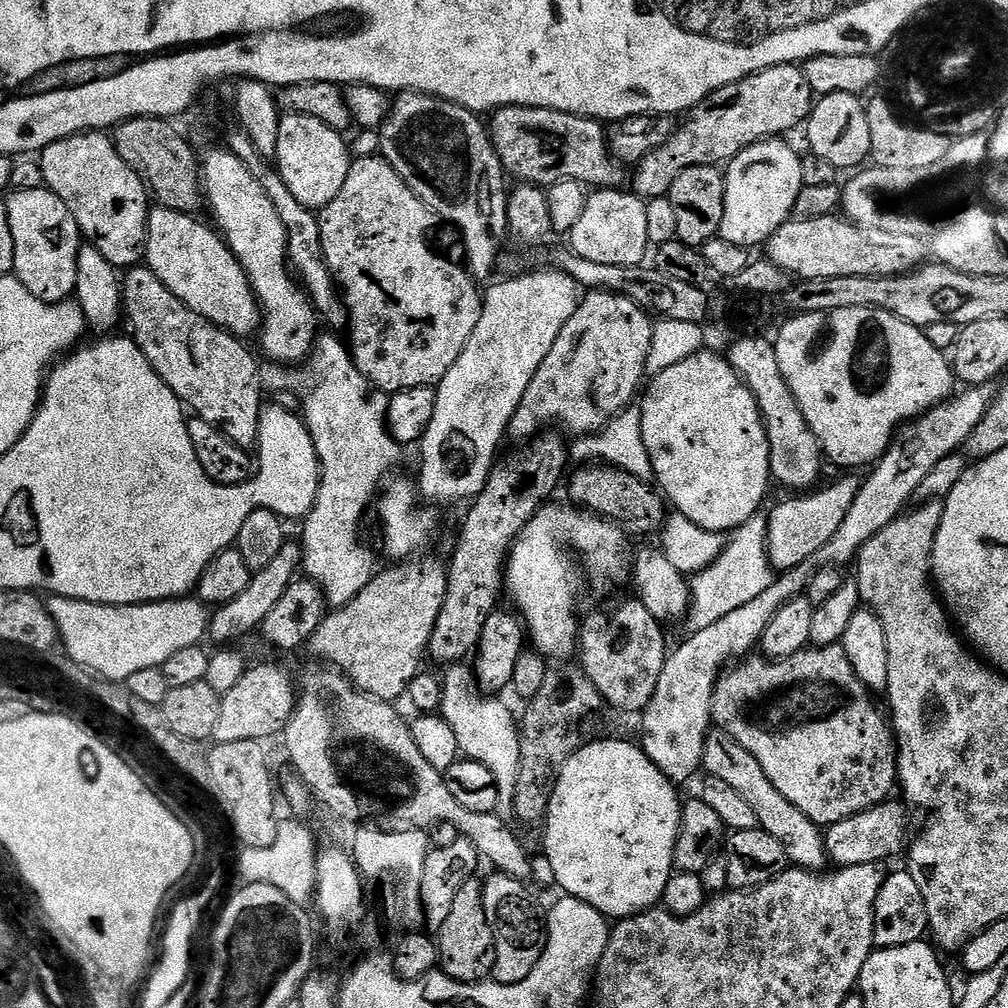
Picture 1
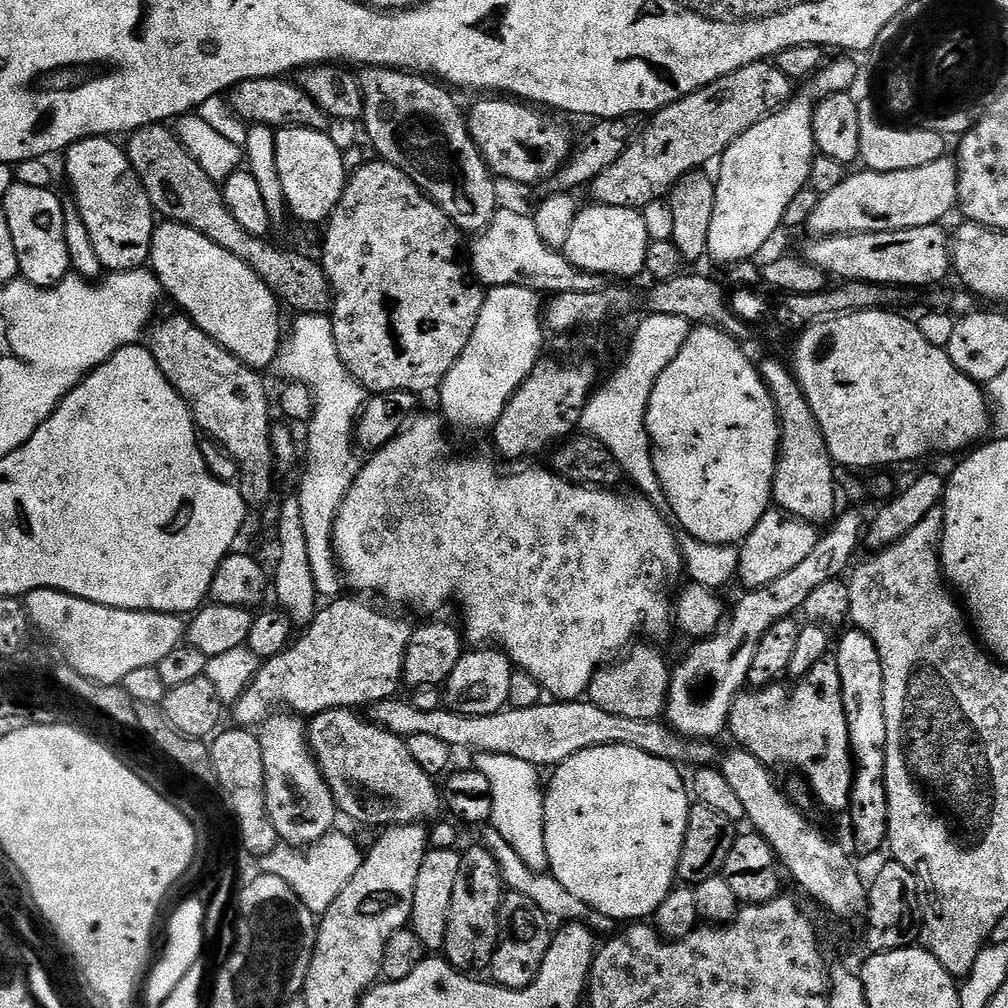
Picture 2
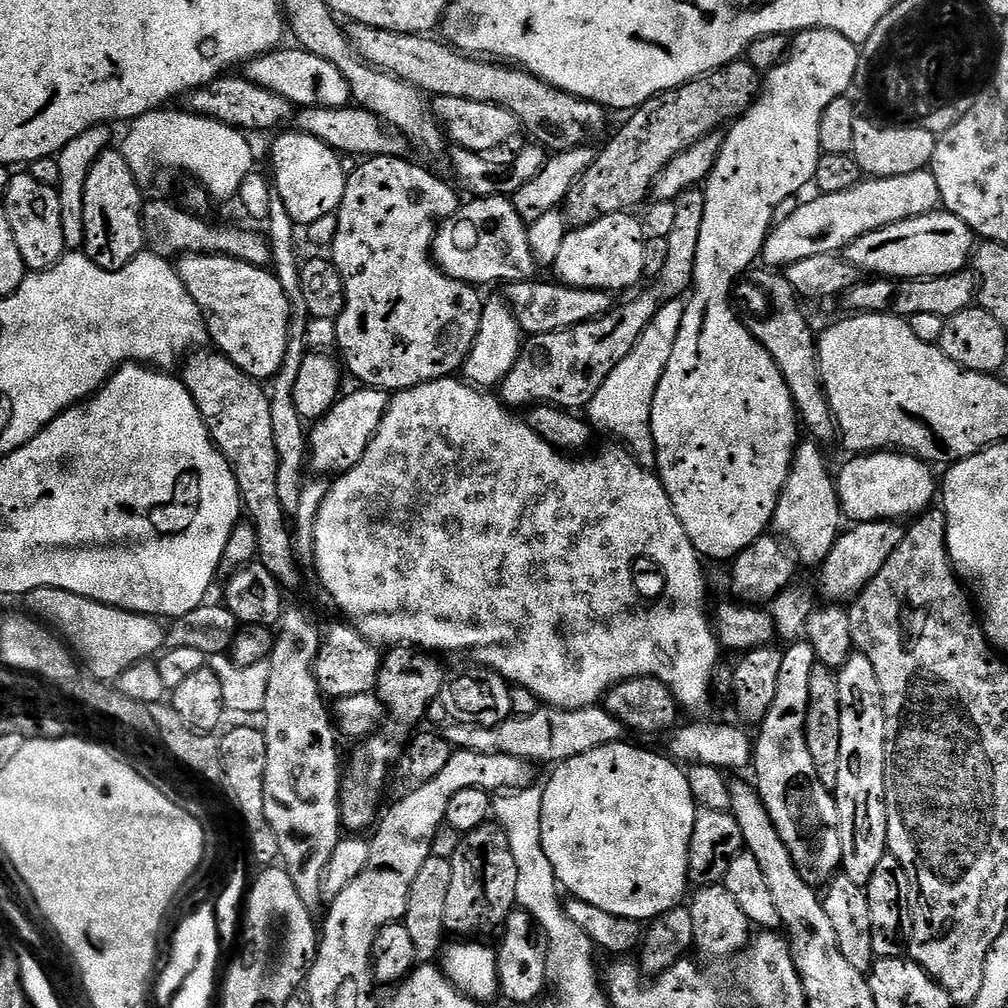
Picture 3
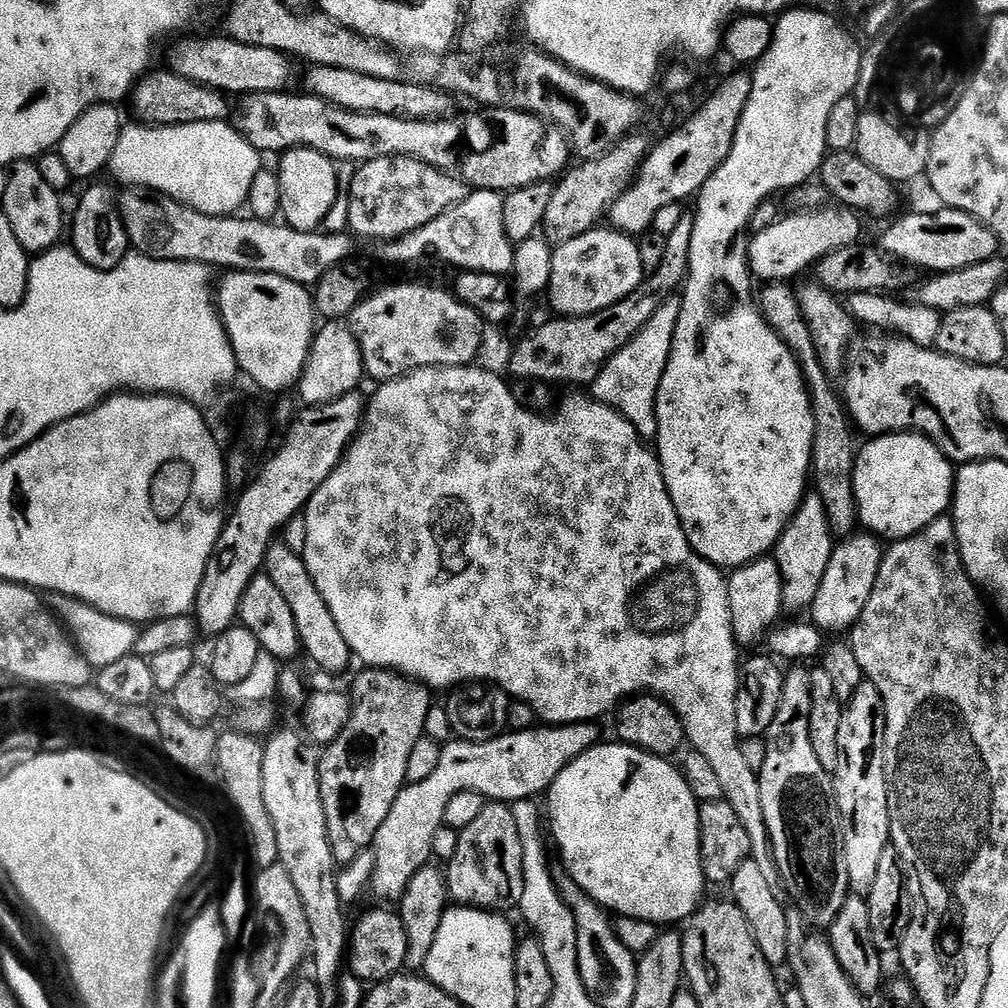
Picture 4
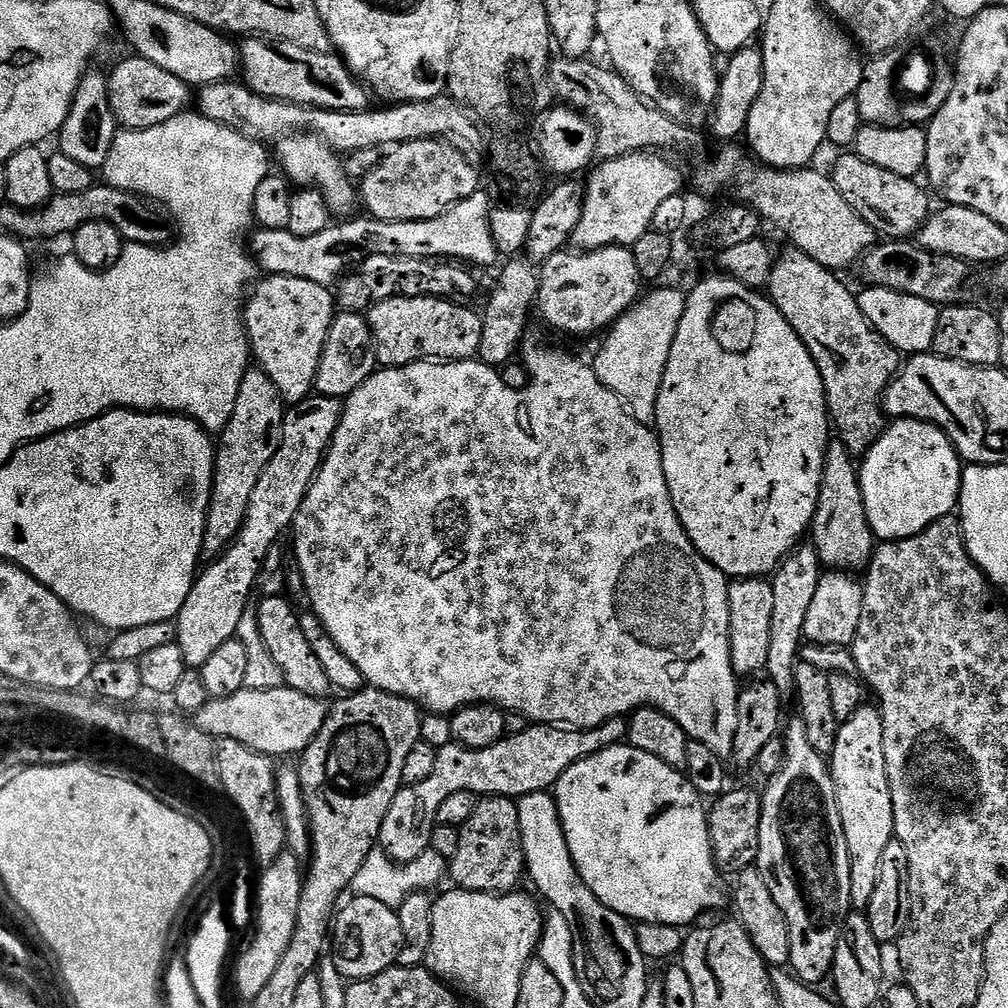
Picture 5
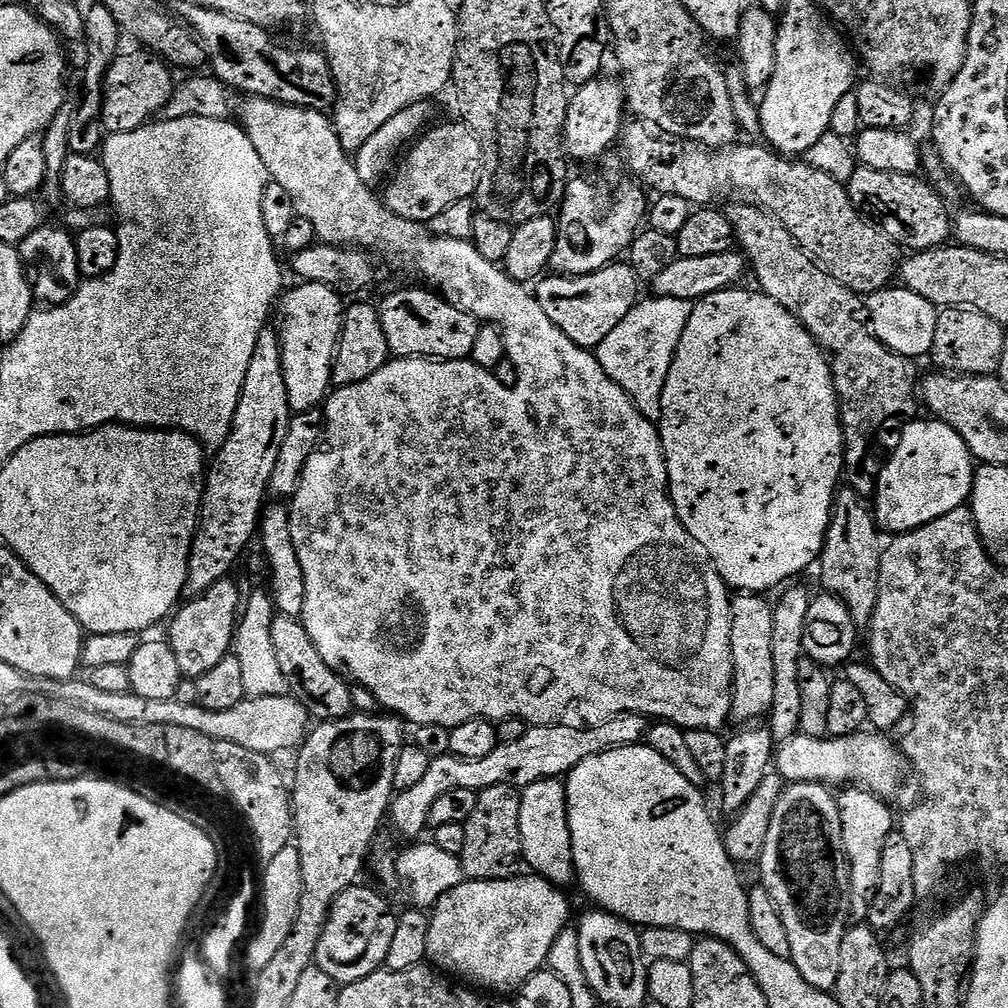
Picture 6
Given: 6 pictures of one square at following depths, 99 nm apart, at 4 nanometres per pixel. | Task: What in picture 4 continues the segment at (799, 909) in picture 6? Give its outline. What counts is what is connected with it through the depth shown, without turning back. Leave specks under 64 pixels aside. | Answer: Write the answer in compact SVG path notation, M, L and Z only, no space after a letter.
M789 667L784 673L778 714L774 714L774 722L770 722L763 735L765 762L758 775L762 814L770 834L772 856L780 871L779 883L788 887L801 914L816 927L813 929L828 930L850 893L844 839L840 833L840 811L836 805L836 791L832 788L833 777L824 769L822 762L818 762L818 754L814 754L814 746L810 742L811 709L812 678L809 669Z

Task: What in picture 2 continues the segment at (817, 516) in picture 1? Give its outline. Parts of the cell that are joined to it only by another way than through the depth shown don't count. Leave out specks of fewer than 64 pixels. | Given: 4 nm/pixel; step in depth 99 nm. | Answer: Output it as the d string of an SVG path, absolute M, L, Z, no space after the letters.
M770 510L750 530L750 534L739 545L740 571L739 583L744 583L745 589L764 588L770 582L782 578L789 570L794 570L814 551L814 546L820 541L821 533L817 525L807 524L804 520L791 516L788 512Z

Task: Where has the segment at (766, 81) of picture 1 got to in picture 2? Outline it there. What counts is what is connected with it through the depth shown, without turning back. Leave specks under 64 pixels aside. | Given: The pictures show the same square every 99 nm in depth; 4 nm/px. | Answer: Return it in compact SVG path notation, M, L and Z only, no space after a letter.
M759 60L750 66L742 66L730 74L726 74L722 78L718 78L714 82L710 82L706 85L706 87L699 88L698 91L694 94L690 94L689 96L683 96L683 98L681 98L678 102L674 102L670 106L661 108L659 112L655 113L655 115L649 119L652 121L650 121L645 128L642 128L639 135L633 139L630 147L622 154L622 158L618 158L618 162L614 162L614 166L606 166L606 170L602 170L602 174L598 174L598 178L594 178L592 180L590 185L590 193L592 192L591 199L602 206L626 206L627 208L634 208L637 210L644 209L646 205L650 202L654 202L655 200L665 199L668 193L671 192L672 187L676 185L687 172L694 172L703 169L705 166L708 166L704 164L710 163L711 160L712 163L719 161L720 157L724 155L724 151L728 149L728 147L732 145L739 136L746 134L746 130L750 130L750 126L754 126L757 122L763 120L764 117L769 116L771 112L775 112L777 108L787 104L794 95L794 89L792 88L794 88L794 81L786 74L782 74L782 70L777 68L775 63L769 62L768 60Z

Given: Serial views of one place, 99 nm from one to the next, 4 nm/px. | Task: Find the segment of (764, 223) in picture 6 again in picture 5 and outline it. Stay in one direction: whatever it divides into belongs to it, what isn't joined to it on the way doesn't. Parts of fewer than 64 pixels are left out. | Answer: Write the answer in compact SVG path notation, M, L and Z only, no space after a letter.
M788 250L781 260L779 257L773 263L766 292L786 322L790 322L798 338L802 338L818 366L818 374L822 374L830 424L835 435L843 441L853 457L863 458L890 424L883 405L884 395L902 367L902 353L882 333L876 331L876 327L866 318L857 293L855 296L836 276L839 275L833 269L822 267L805 252Z

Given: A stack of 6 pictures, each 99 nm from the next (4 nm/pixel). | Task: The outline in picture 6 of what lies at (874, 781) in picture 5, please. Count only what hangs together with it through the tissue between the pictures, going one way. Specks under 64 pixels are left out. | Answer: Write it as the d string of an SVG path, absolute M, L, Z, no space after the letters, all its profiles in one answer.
M848 786L839 793L840 817L842 818L842 842L848 859L850 874L850 898L852 899L851 919L867 921L868 911L878 890L878 874L882 874L882 846L894 830L892 812L887 799L881 799L862 787Z

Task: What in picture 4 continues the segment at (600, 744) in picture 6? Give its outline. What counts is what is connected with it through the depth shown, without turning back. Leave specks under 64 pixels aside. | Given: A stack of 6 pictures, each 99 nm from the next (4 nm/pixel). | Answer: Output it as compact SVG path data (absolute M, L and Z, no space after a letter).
M596 722L557 724L537 726L525 732L505 731L503 736L495 736L493 740L486 742L470 742L455 738L449 740L443 745L442 758L438 761L438 767L431 772L430 778L413 784L405 783L398 798L394 798L394 806L390 806L390 814L386 814L386 822L378 826L378 834L370 849L376 867L370 881L371 895L376 895L380 899L377 901L380 902L388 902L384 900L398 902L404 897L406 886L410 886L410 878L414 878L414 874L418 874L418 870L422 870L433 859L434 830L443 825L446 806L450 806L450 798L454 798L454 794L477 792L488 802L515 802L543 797L558 778L558 774L562 774L562 770L566 770L566 766L570 766L574 758L601 743L600 726Z

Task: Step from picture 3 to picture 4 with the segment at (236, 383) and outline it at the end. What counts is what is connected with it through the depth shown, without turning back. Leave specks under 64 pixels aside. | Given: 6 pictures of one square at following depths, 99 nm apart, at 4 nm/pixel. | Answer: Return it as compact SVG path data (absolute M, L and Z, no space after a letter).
M273 542L268 548L262 572L270 578L270 582L274 582L274 586L278 586L294 614L303 655L308 655L322 671L332 676L346 671L354 664L350 646L346 646L346 637L342 635L342 630L338 630L338 622L334 622L330 606L326 606L322 594L318 594L318 586L314 586L314 578L310 578L310 570L306 570L304 557L294 554L294 550L282 542Z

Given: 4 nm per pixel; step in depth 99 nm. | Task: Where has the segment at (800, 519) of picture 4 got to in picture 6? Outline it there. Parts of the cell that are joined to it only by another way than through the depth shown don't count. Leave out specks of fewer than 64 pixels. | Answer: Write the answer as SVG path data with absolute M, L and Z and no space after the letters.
M796 586L785 587L779 593L780 601L775 601L772 610L774 638L770 638L770 647L774 654L774 702L772 711L766 717L766 727L771 730L772 739L777 745L797 736L802 722L802 693L798 686L798 662L805 659L806 614L810 610L812 596L804 588L792 587Z

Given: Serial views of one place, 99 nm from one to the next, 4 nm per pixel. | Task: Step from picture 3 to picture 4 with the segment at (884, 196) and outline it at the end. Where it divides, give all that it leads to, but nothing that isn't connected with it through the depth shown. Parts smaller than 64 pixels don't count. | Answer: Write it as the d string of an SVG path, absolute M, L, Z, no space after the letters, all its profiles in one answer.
M820 206L815 210L800 210L793 216L786 215L779 218L772 225L766 227L761 233L755 234L748 242L748 271L760 282L792 282L795 276L800 276L804 271L811 269L822 257L843 248L853 247L860 236L861 217L855 211L843 206Z

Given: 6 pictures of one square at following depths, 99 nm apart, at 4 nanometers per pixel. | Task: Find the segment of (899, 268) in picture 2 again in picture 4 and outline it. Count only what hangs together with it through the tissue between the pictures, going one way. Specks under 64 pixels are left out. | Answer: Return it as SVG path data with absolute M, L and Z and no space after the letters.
M943 206L937 209L937 212L916 212L913 216L894 221L884 232L883 251L892 259L903 260L917 270L925 268L928 274L962 270L991 260L999 253L996 251L1001 251L999 238L970 214Z

